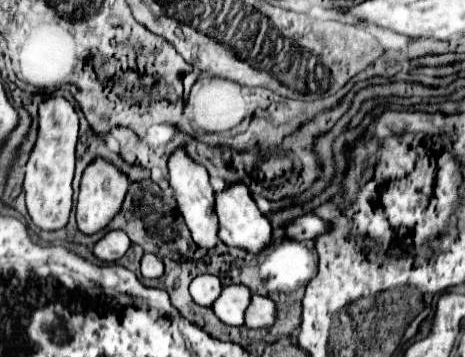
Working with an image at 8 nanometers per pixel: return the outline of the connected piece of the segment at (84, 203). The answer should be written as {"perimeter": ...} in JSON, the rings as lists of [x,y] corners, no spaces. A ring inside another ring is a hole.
{"perimeter":[[[96,159],[94,163],[90,163],[82,175],[80,195],[78,195],[78,203],[76,203],[78,229],[84,235],[94,235],[94,233],[106,229],[108,223],[120,213],[126,193],[128,193],[128,179],[116,167],[112,167],[110,163],[104,163],[102,159]]]}

